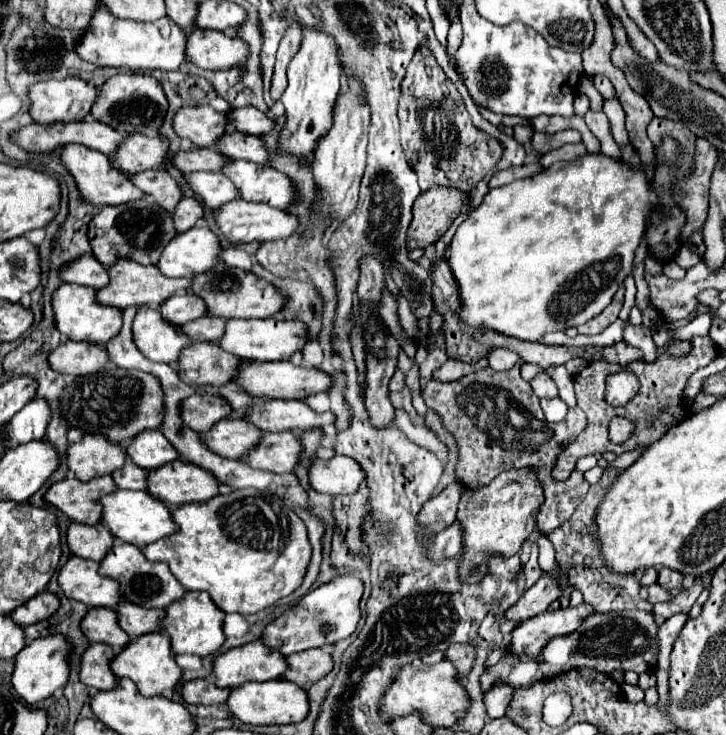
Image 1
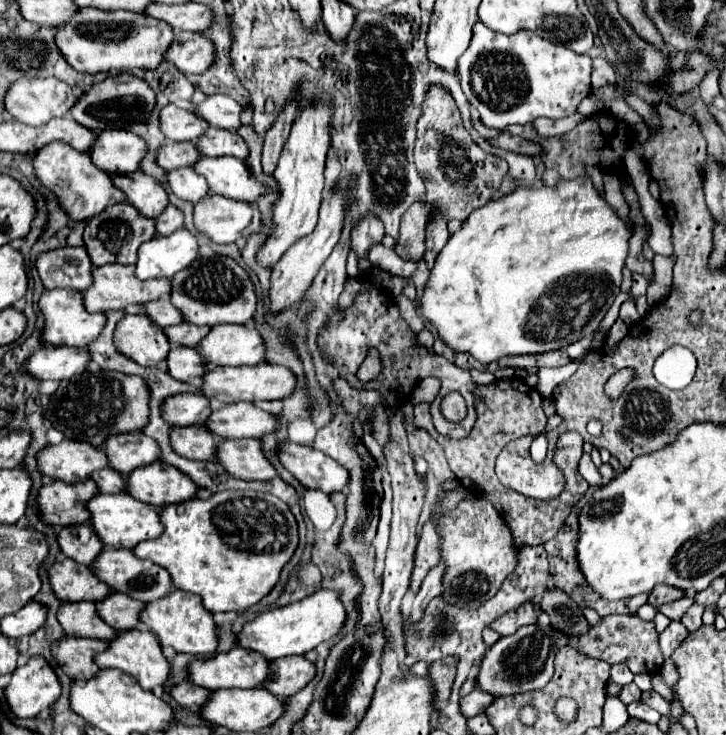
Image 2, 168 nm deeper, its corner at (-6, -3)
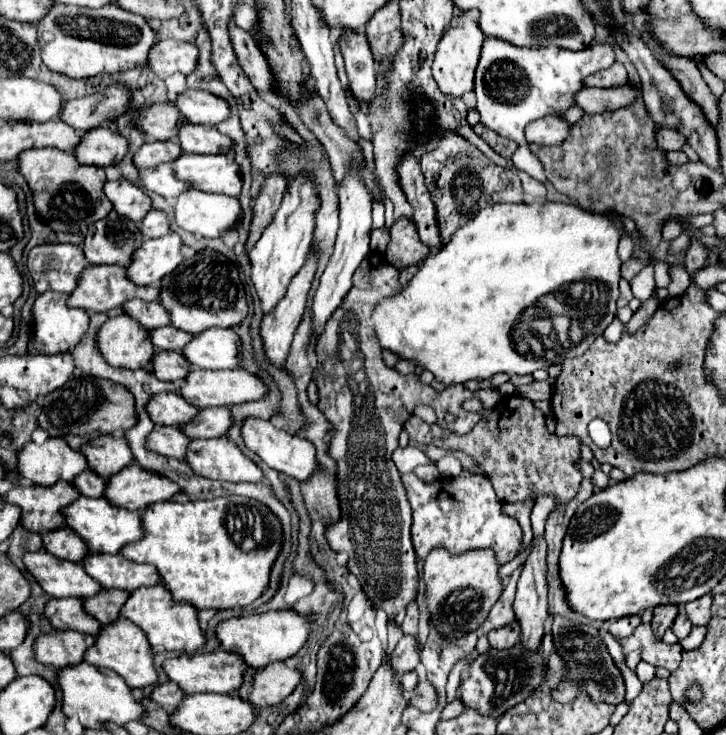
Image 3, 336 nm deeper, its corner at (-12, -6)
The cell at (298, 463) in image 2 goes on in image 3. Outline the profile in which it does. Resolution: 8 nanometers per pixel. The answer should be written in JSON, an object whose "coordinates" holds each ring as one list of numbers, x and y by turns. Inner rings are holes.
{"coordinates":[[246,418,244,426,242,426,242,438,244,438,246,448,256,452,270,468,274,468,286,476,292,476,298,482,306,480,310,476,310,472,316,468,316,450,312,448,312,444,308,440,302,440,300,436,274,428,270,420]]}

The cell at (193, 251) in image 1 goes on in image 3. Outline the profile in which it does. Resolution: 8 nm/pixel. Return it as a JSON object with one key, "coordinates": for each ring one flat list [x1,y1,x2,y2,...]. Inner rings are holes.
{"coordinates":[[174,232,156,240,144,240,140,248,132,252,126,276,138,286,158,286,160,280,184,260,180,244,180,236]]}

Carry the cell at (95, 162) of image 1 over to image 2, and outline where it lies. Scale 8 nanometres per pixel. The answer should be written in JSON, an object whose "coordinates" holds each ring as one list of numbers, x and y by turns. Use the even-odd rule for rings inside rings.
{"coordinates":[[54,141,44,149,40,149,38,155,34,157,34,169,42,185,52,189,58,195,62,209,74,221,90,219,98,215,104,207,126,201,126,195,120,189,114,189,112,177,108,173,102,173,102,169,98,169,90,161,90,153,80,153,70,145,64,145,62,141]]}

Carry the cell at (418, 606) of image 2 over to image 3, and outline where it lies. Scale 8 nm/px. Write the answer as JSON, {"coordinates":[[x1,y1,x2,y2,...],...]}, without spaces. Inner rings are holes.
{"coordinates":[[402,636,402,640,398,642,398,646,394,648,394,652,390,654,388,660,390,660,390,666,396,672,396,676,412,672,416,668,416,664,420,662,416,640,412,636]]}

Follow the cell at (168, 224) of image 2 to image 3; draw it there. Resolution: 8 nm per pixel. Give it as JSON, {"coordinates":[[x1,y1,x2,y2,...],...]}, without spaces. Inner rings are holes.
{"coordinates":[[150,210,148,216,144,216,144,220,140,222,140,232,146,238,160,238,160,236,168,234,170,228,168,228,166,214,160,210]]}

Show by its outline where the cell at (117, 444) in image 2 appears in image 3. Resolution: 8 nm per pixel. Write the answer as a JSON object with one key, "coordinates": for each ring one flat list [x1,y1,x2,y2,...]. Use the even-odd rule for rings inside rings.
{"coordinates":[[98,436,84,444,80,452,88,460,88,468,104,478,132,464,132,452,122,436]]}

